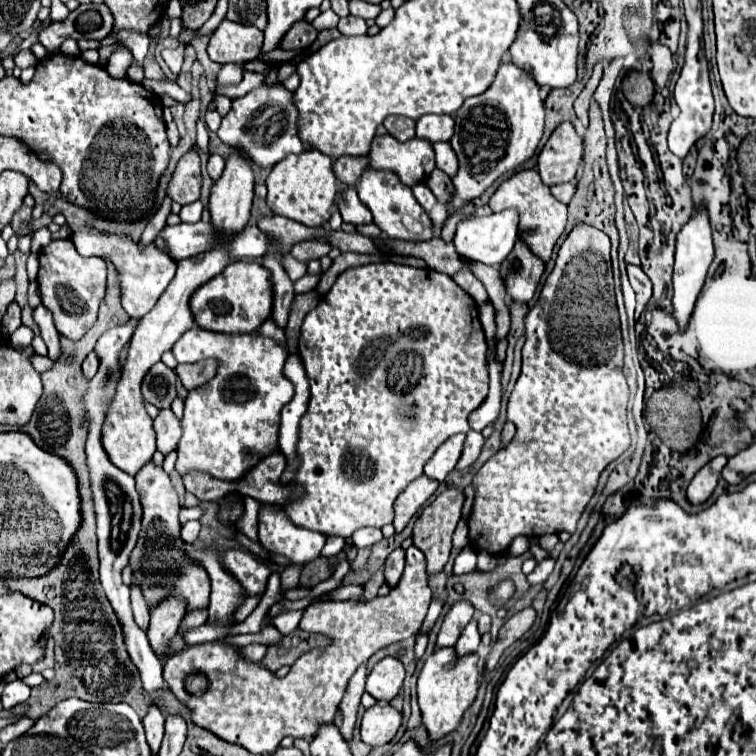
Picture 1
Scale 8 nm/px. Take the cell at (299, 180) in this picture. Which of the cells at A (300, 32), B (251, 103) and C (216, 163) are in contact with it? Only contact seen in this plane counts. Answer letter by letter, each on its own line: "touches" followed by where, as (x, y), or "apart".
A: apart
B: touches (289, 155)
C: apart

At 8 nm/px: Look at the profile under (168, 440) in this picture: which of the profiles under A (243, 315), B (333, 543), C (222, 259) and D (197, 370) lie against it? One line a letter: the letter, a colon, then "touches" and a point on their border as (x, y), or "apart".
A: apart
B: apart
C: touches (155, 434)
D: apart

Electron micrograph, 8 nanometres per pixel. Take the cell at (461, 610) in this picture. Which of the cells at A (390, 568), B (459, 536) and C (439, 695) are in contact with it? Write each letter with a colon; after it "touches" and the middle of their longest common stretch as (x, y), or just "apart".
A: apart
B: apart
C: touches (445, 647)

